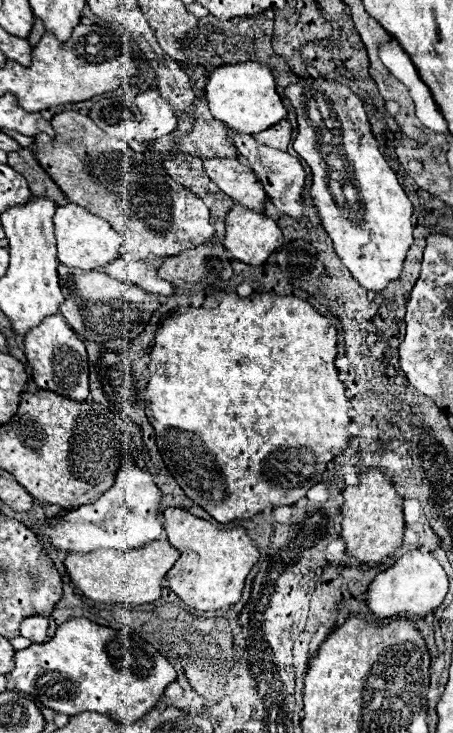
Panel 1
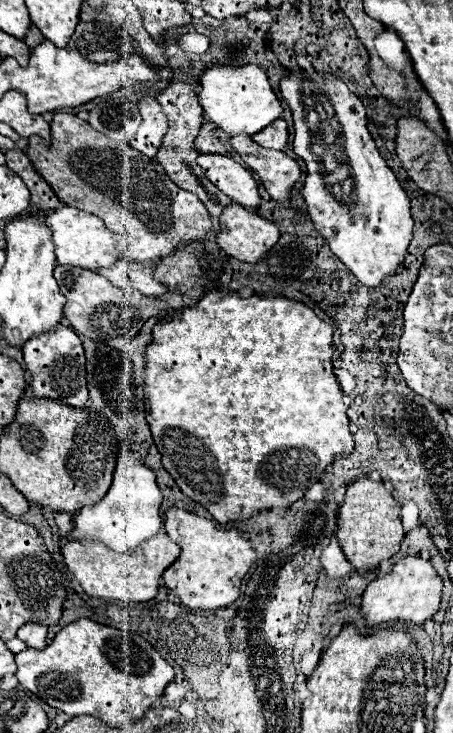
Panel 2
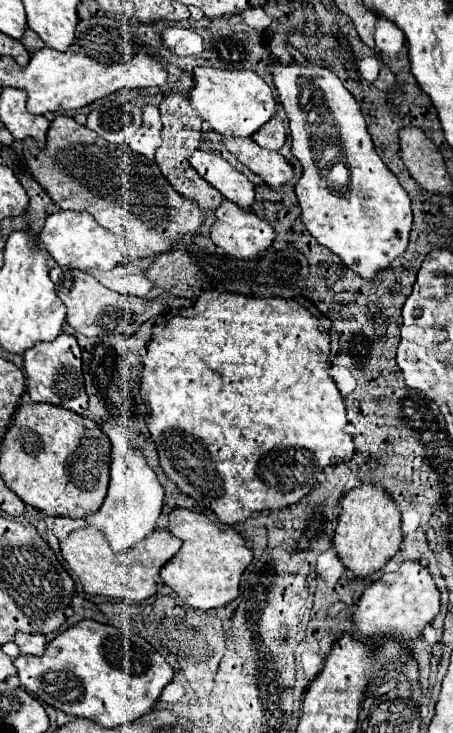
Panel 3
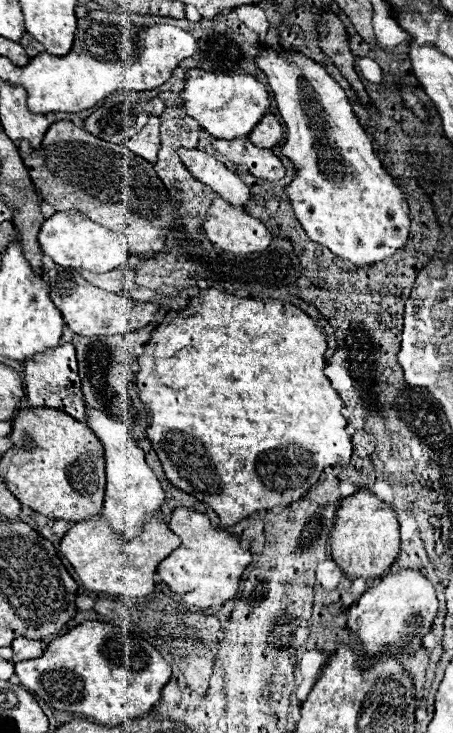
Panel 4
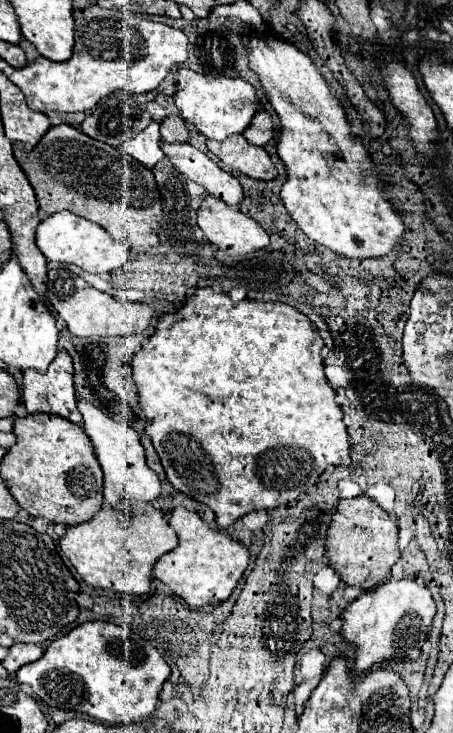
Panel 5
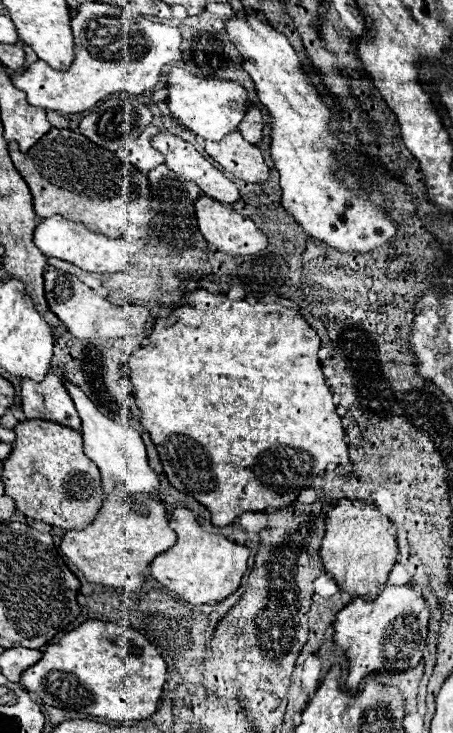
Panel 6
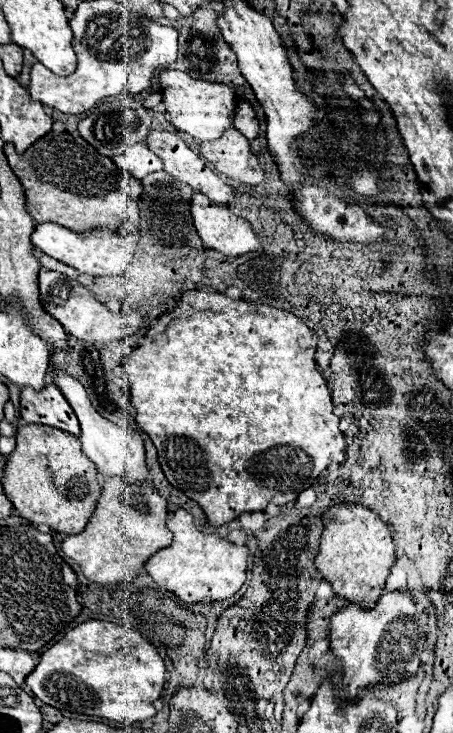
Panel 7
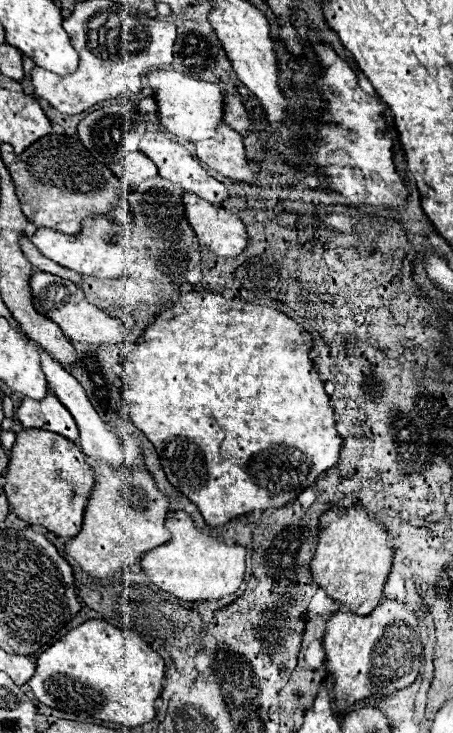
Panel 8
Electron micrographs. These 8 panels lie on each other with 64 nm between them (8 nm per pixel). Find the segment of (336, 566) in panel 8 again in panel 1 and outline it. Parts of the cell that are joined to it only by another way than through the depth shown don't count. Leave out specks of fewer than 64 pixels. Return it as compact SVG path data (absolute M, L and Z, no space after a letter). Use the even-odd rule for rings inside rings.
M376 468L366 470L358 476L358 484L346 486L344 492L344 504L342 504L342 540L346 542L346 552L350 556L356 556L362 564L372 566L380 562L382 558L390 556L396 548L402 544L404 534L404 514L402 514L402 498L398 496L394 484Z

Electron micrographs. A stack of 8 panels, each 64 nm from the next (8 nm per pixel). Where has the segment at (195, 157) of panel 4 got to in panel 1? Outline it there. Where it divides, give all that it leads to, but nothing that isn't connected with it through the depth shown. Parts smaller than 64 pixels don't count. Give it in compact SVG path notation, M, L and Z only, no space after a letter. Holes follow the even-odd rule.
M208 158L204 160L204 170L236 204L250 210L262 210L266 206L264 184L250 166L240 164L236 158Z

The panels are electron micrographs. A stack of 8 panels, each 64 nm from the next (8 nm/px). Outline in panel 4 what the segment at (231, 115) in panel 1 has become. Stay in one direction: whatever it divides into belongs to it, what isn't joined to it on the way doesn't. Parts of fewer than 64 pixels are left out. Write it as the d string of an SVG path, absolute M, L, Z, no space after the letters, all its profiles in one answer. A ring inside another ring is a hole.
M192 68L186 72L186 88L182 90L182 104L198 124L220 140L234 140L248 136L256 124L270 112L270 94L262 82L250 74L214 74Z

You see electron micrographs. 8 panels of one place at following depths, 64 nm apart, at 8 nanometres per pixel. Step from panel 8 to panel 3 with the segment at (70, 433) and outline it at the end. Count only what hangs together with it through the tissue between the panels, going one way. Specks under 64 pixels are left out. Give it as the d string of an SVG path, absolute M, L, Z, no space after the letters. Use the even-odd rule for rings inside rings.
M60 334L52 342L38 342L24 352L24 370L28 376L28 394L32 402L48 402L68 408L76 414L86 414L88 396L82 376L82 352L78 340L70 334Z

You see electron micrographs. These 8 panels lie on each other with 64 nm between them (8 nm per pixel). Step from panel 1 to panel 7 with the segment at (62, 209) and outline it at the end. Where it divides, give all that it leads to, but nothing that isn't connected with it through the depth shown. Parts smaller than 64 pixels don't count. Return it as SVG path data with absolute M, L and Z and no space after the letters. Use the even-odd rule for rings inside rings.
M56 222L38 224L32 234L32 244L40 248L44 254L80 270L82 274L92 276L120 276L132 264L132 254L128 240L116 232L102 232L102 230L86 230L86 232L70 232Z

